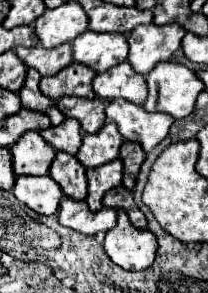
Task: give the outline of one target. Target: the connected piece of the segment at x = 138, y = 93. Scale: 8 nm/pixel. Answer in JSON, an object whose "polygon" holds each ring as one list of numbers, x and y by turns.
{"polygon":[[121,62,111,70,97,74,93,78,93,90,103,98,125,98,133,104,143,104,147,100,145,76,137,74,129,62]]}

